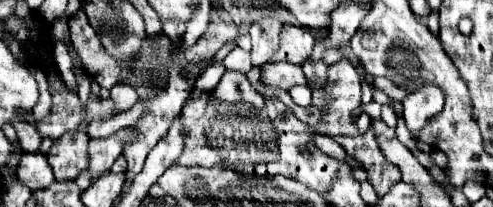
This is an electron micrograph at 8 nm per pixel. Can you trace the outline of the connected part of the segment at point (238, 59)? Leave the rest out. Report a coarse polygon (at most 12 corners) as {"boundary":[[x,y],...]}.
{"boundary":[[236,46],[223,60],[227,70],[246,74],[250,53]]}

